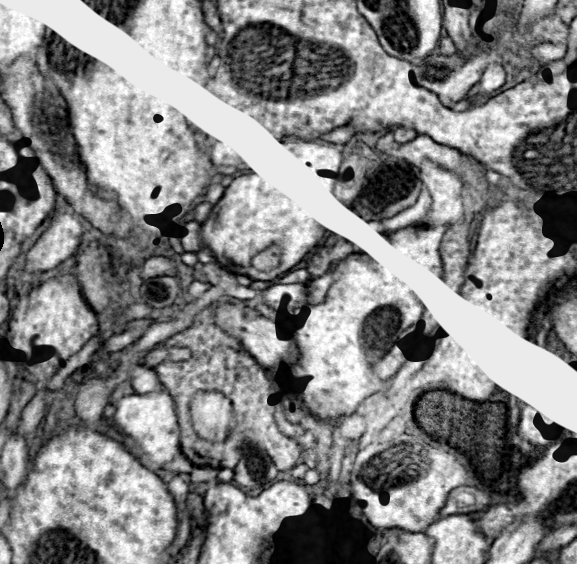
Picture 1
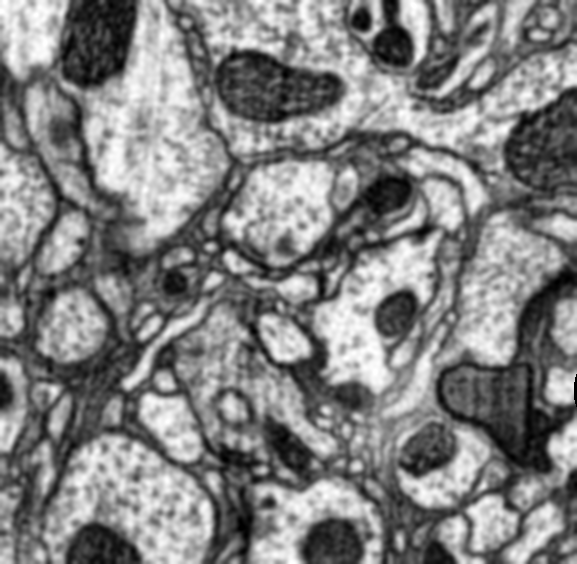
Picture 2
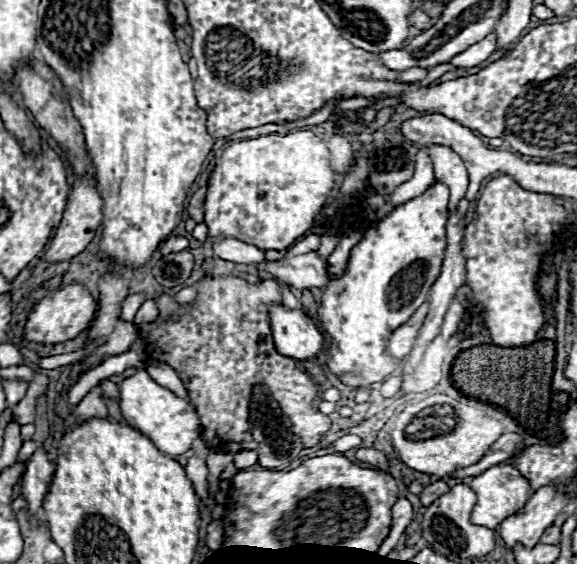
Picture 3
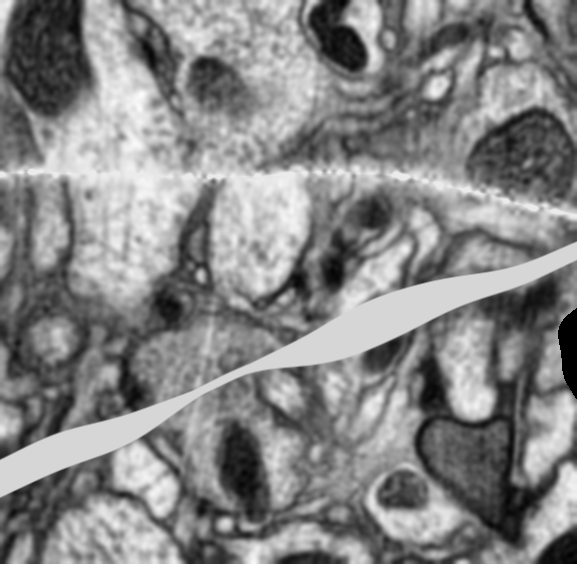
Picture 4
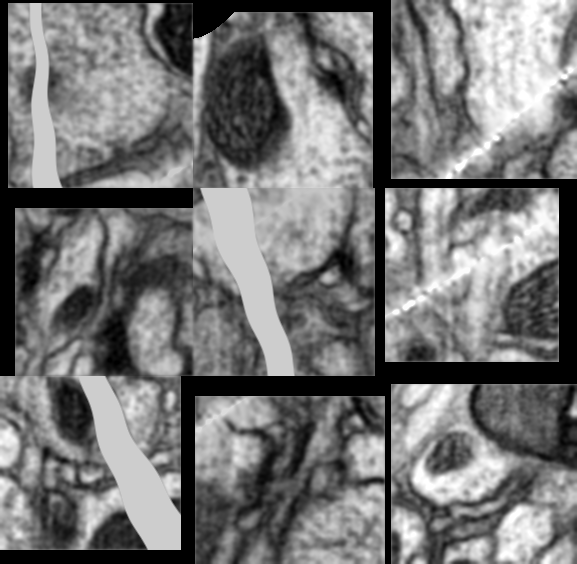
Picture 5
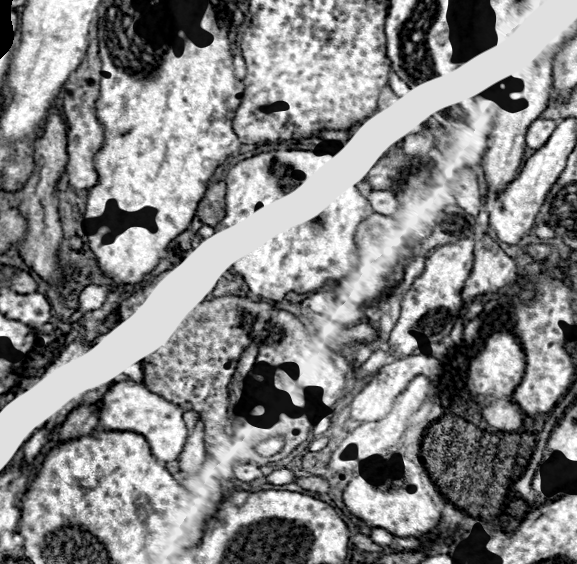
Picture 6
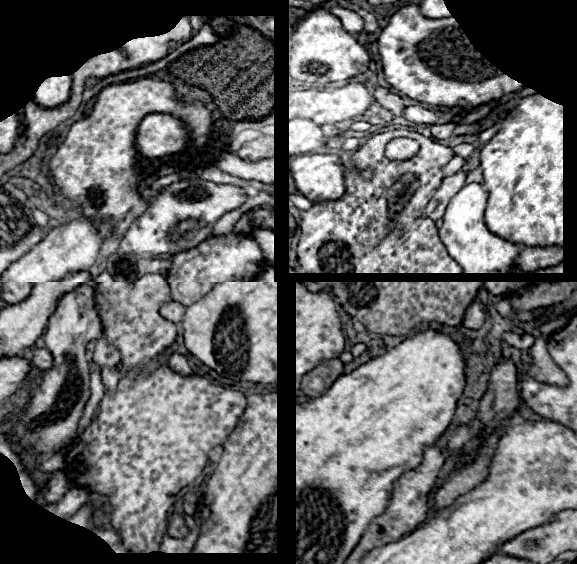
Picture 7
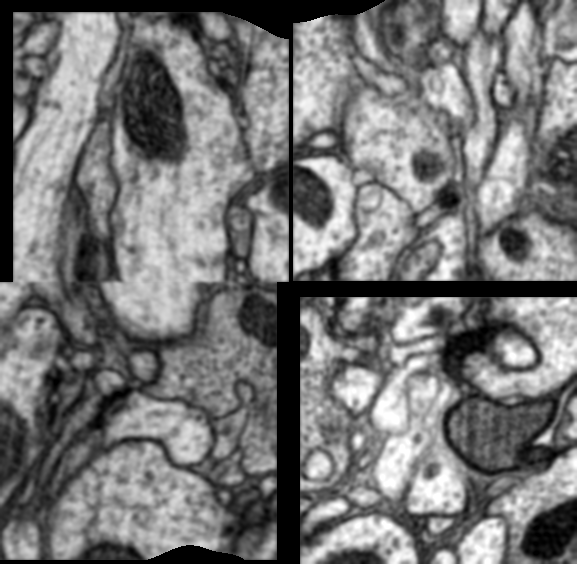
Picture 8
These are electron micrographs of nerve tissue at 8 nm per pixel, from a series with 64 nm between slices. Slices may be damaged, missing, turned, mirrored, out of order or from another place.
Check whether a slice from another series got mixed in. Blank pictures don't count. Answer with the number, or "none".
none

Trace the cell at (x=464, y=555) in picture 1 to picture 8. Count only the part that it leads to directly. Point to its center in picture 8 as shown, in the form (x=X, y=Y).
(x=481, y=548)

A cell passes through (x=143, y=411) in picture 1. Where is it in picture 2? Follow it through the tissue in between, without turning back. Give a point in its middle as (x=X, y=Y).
(x=170, y=420)

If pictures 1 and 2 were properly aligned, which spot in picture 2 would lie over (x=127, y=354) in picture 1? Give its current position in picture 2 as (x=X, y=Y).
(x=144, y=351)

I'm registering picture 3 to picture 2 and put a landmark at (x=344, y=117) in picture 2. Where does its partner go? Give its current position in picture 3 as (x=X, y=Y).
(x=320, y=89)

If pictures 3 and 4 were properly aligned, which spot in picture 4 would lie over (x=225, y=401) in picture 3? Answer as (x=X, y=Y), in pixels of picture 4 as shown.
(x=204, y=459)

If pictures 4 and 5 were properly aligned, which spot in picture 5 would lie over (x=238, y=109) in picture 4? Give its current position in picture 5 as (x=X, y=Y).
(x=80, y=114)

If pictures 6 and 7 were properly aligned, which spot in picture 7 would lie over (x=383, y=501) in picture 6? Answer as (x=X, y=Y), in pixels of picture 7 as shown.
(x=330, y=51)

